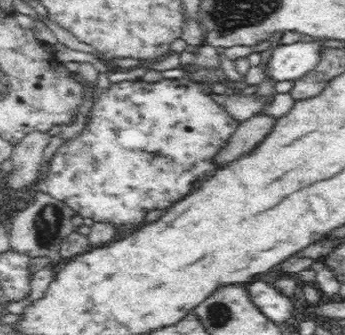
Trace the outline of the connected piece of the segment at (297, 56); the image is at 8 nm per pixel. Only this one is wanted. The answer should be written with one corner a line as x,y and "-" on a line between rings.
317,42
278,45
265,64
265,73
273,81
297,81
315,67
321,51

